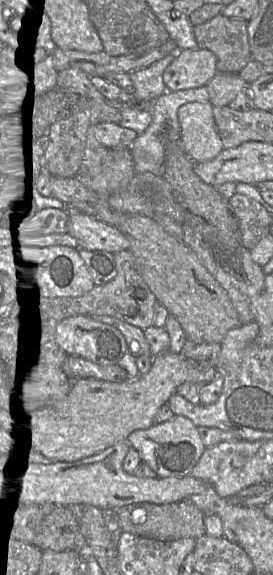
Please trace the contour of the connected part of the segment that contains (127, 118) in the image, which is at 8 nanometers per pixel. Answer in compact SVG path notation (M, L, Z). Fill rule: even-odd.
M175 53L168 54L150 66L130 73L136 102L122 106L122 118L118 125L132 129L137 133L137 137L129 148L134 160L135 173L150 172L161 175L167 143L170 141L179 142L180 140L178 109L186 103L208 102L210 100L206 86L166 91L163 73L174 57Z

